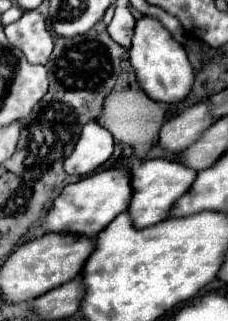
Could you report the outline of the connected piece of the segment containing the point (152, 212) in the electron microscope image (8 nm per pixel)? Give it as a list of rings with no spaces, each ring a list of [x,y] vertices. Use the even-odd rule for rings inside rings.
[[[150,159],[140,163],[132,169],[132,189],[134,197],[130,203],[130,215],[134,219],[136,227],[150,227],[170,217],[170,211],[174,203],[190,189],[190,185],[196,179],[196,171],[188,169],[182,163],[176,163],[172,159]]]

